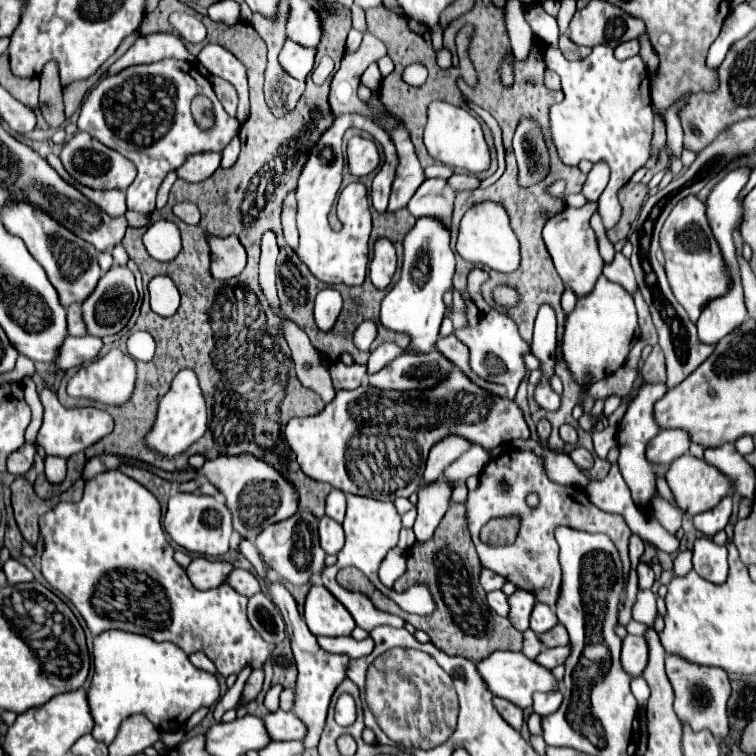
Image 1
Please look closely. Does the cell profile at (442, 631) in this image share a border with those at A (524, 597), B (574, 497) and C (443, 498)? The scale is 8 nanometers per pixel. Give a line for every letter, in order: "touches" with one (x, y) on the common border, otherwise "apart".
A: touches (512, 625)
B: touches (470, 535)
C: touches (437, 526)

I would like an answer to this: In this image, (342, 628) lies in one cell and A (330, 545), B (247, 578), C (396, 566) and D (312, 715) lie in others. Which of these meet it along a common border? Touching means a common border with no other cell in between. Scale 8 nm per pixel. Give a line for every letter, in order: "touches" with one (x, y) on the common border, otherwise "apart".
A: apart
B: apart
C: apart
D: touches (308, 628)

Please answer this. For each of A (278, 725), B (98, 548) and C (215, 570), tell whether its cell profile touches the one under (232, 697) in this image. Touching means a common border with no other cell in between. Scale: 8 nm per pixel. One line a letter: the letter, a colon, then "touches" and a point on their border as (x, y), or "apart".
A: apart
B: touches (244, 668)
C: apart

